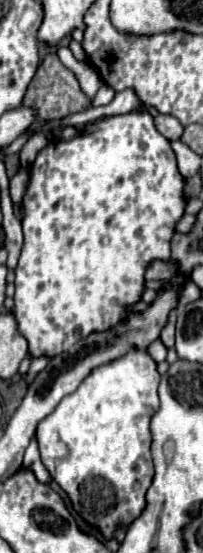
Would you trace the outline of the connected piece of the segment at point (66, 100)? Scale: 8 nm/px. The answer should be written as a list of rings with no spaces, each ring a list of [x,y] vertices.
[[[48,54],[46,60],[40,64],[36,76],[32,78],[22,104],[36,108],[42,120],[58,120],[58,118],[64,118],[66,114],[74,114],[74,112],[86,110],[90,106],[90,100],[80,90],[80,84],[76,80],[76,76],[58,60],[58,56],[56,54]]]

